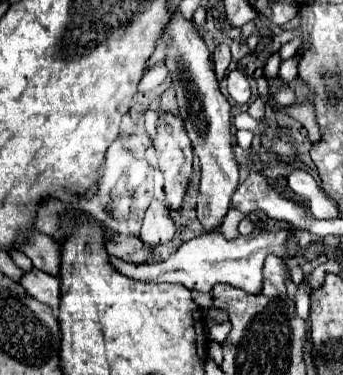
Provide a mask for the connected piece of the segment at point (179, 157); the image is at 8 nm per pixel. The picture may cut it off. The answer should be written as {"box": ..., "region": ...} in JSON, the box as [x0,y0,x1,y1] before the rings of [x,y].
{"box":[153,113,193,209],"region":[[[159,113],[157,137],[153,139],[157,165],[165,177],[165,197],[169,209],[181,209],[187,191],[193,149],[187,139],[183,121],[173,113]]]}

